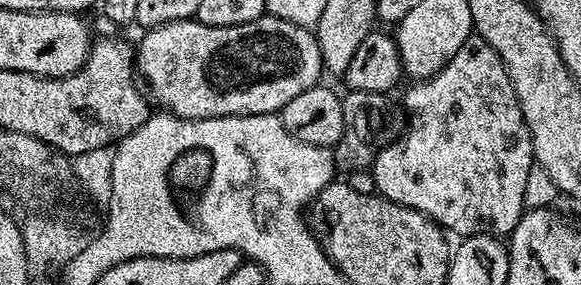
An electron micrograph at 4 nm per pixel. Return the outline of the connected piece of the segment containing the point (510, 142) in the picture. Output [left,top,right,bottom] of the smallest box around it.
[370,35,534,238]

